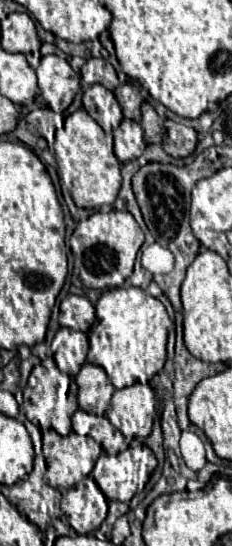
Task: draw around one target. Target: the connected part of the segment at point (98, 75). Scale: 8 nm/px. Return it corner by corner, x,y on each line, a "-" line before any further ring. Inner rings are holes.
89,58
86,60
86,66
81,69
81,87
92,84
102,84
110,90
114,90
120,85
117,72
110,66
110,63
103,58

